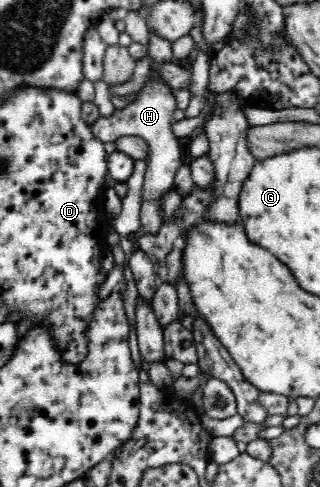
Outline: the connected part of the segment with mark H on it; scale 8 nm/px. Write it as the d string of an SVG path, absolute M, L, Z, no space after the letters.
M154 69L138 98L122 110L116 110L111 117L102 117L90 125L92 134L103 142L114 143L118 137L136 136L146 140L149 155L143 181L140 220L146 235L156 235L164 225L161 214L161 195L173 187L174 176L186 158L185 147L172 133L173 114L177 109L174 91L160 82L159 71Z

